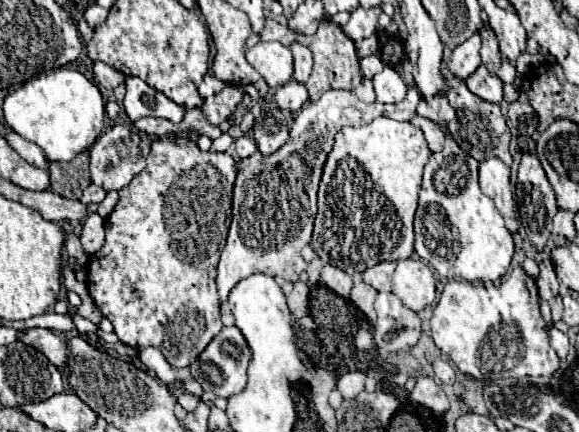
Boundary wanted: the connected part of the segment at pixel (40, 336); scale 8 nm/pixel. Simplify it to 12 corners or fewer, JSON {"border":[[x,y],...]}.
{"border":[[27,329],[21,341],[55,367],[67,365],[67,343],[51,329]]}

